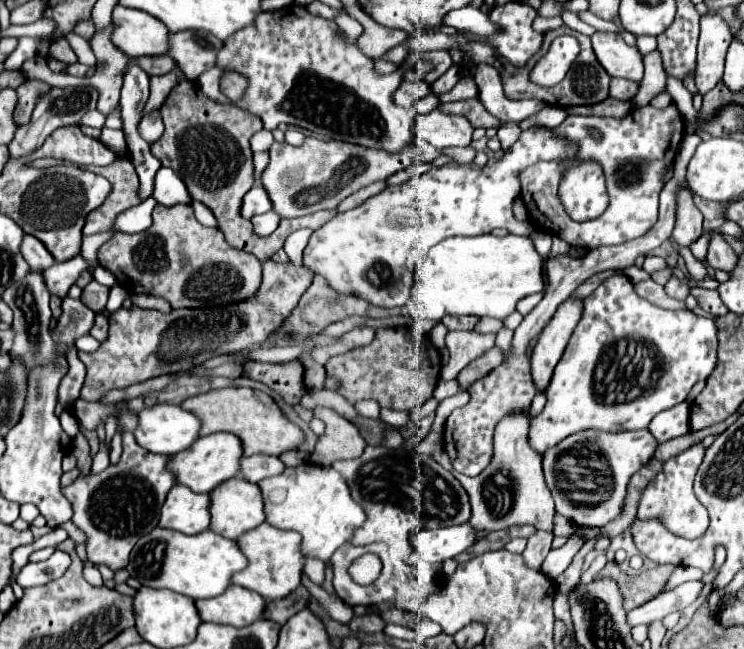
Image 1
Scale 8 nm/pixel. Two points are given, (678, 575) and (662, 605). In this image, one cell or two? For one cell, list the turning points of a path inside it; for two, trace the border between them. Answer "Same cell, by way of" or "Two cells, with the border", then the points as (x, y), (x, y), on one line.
Two cells, with the border (663, 592), (670, 592), (671, 590), (674, 590), (676, 587), (678, 587), (678, 585), (681, 585), (682, 583), (687, 583), (688, 581), (702, 580)

